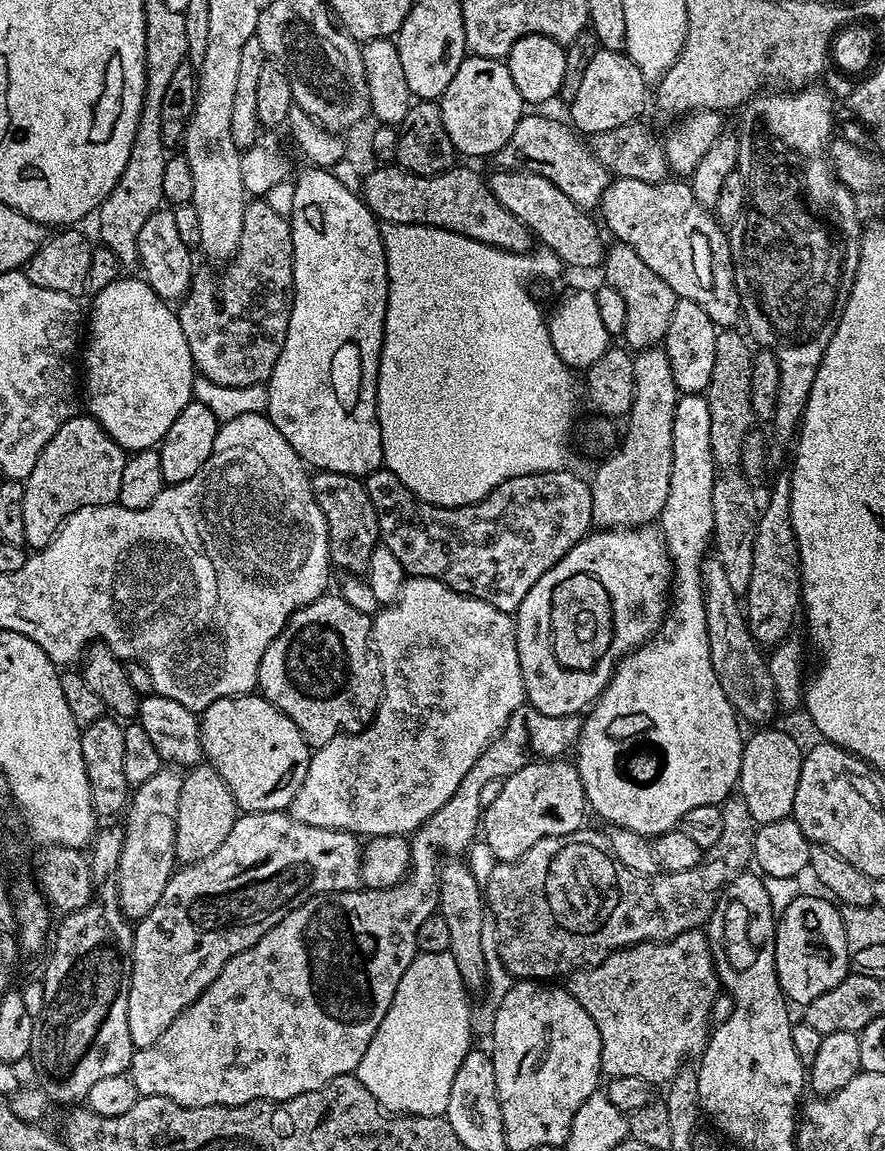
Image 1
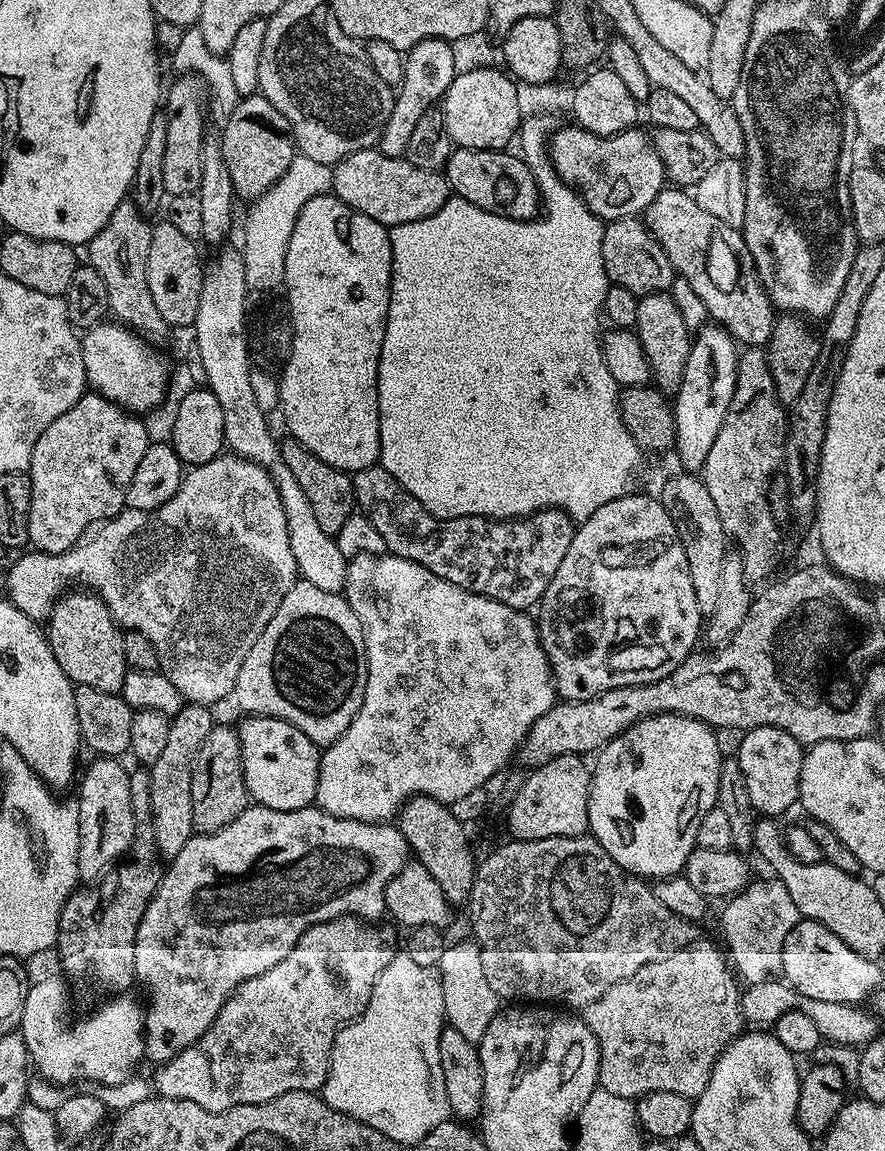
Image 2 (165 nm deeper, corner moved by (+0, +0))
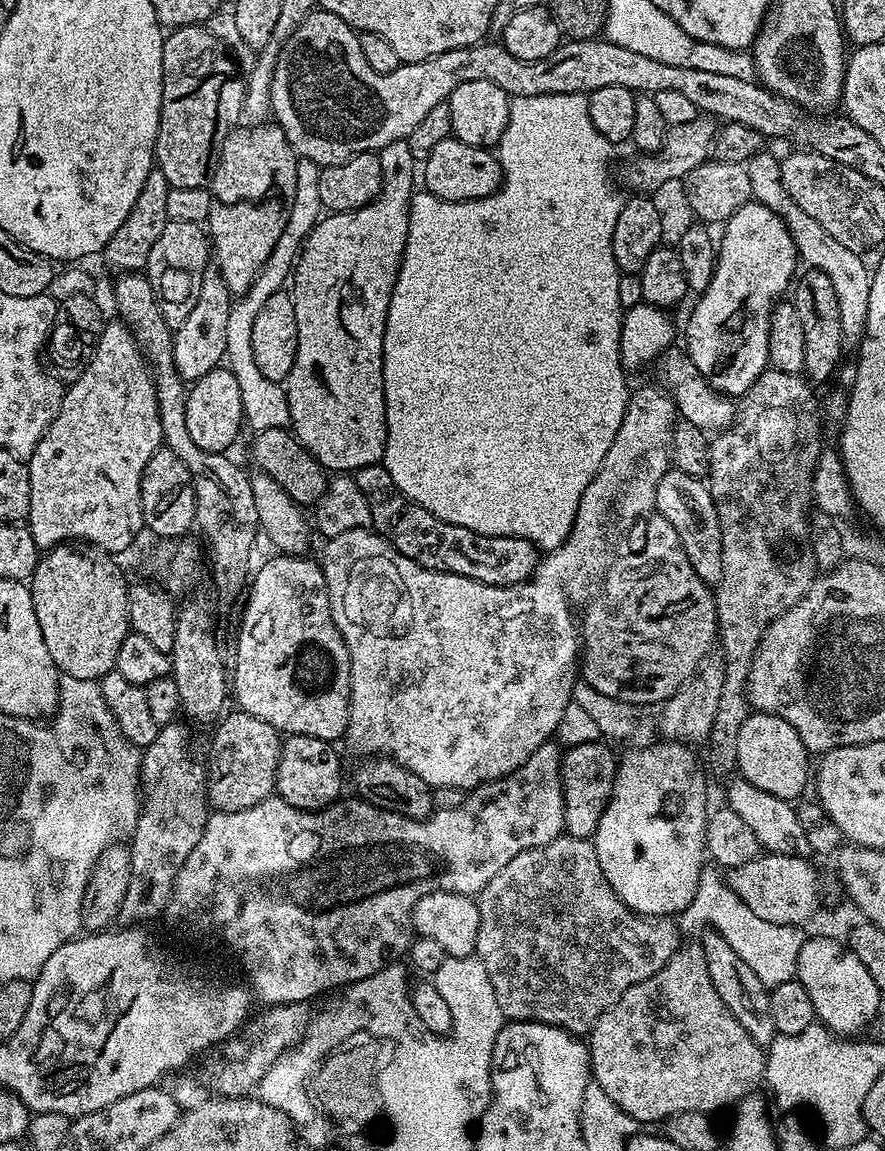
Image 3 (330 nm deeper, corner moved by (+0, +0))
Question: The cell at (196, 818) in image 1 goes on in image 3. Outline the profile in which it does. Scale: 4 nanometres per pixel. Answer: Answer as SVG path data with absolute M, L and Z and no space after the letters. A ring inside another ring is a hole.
M239 710L230 712L215 725L212 749L206 755L208 802L218 812L246 810L269 799L276 792L276 771L282 751L281 733L270 722Z

